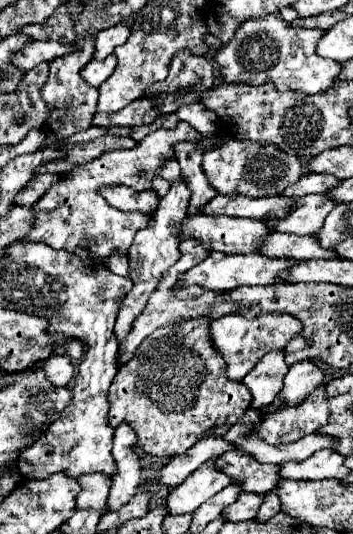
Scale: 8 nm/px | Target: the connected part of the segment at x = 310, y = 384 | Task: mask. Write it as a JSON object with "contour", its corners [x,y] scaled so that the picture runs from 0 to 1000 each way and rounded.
{"contour":[[[878,672],[844,676],[816,691],[805,725],[776,743],[776,751],[725,770],[742,777],[759,777],[759,773],[793,770],[799,762],[839,762],[856,751],[867,751],[890,728],[901,728],[912,721],[924,721],[924,699]]]}

